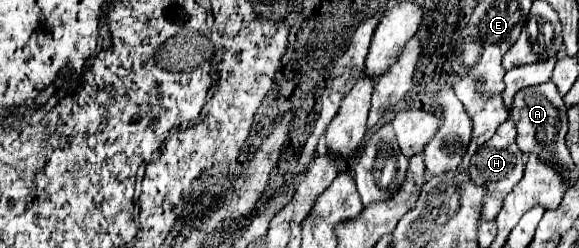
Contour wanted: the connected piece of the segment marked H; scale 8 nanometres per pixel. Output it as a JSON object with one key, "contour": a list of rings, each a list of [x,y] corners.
{"contour":[[[509,119],[509,121],[505,121],[505,123],[495,131],[495,135],[493,135],[487,143],[483,143],[483,145],[477,149],[477,153],[471,157],[471,165],[469,165],[471,181],[489,187],[489,193],[487,193],[487,199],[485,199],[485,205],[483,205],[483,215],[481,215],[483,221],[495,221],[495,219],[497,219],[497,213],[501,211],[507,193],[509,193],[509,191],[521,181],[521,177],[523,177],[525,163],[523,163],[523,153],[519,151],[517,143],[515,143],[515,135],[517,135],[515,123]]]}

